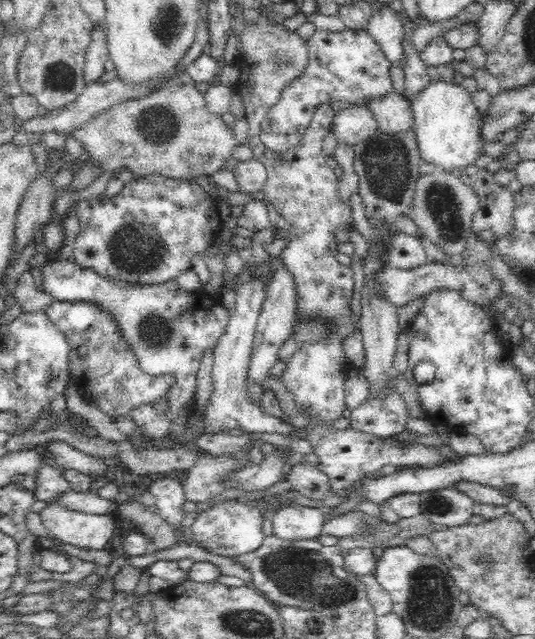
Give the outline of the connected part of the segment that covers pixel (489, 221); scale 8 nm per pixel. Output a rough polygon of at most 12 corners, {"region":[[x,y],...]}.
{"region":[[471,164],[460,179],[479,197],[472,232],[511,234],[514,192]]}

